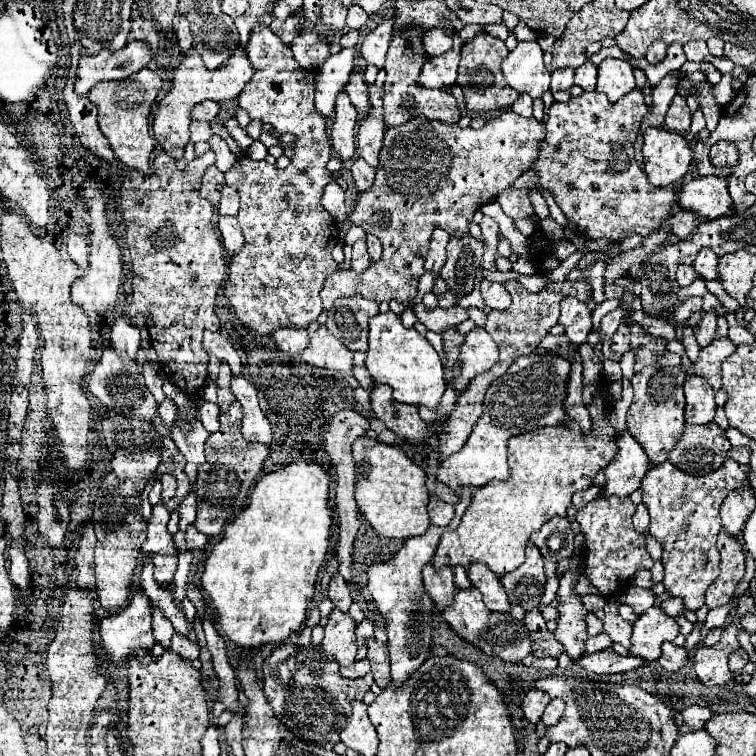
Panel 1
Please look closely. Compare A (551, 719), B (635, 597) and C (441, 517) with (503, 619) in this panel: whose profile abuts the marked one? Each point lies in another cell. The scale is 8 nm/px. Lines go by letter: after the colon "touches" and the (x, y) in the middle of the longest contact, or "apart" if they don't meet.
A: apart
B: apart
C: apart

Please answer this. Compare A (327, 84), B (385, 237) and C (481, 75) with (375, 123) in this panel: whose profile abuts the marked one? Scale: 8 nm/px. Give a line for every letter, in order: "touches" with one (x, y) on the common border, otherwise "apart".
A: apart
B: touches (380, 147)
C: apart

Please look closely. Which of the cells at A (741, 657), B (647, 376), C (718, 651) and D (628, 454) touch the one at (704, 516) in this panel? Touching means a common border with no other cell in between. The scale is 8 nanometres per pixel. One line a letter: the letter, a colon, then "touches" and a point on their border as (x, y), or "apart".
A: apart
B: touches (660, 463)
C: apart
D: touches (643, 476)

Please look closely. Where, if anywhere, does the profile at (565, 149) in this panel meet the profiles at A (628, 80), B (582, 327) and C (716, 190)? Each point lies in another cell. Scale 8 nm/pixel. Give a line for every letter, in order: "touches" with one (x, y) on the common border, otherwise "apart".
A: touches (618, 99)
B: apart
C: touches (677, 194)

